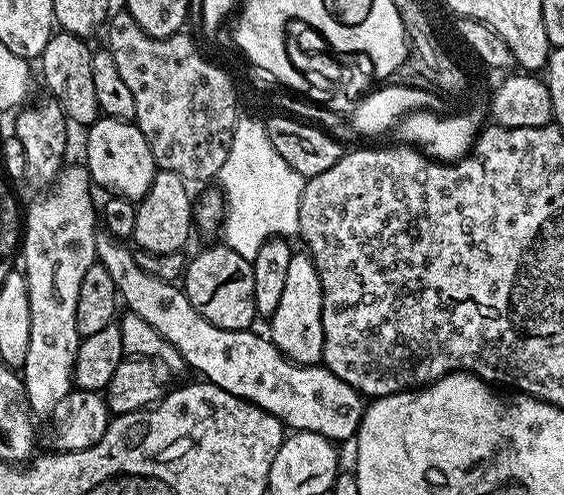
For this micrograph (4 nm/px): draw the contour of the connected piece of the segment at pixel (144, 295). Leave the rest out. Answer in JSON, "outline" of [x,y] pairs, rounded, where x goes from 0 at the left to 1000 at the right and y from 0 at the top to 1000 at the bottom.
{"outline":[[[170,473],[172,527],[181,539],[193,543],[193,560],[200,560],[200,576],[211,588],[216,618],[220,622],[225,618],[223,626],[230,634],[250,640],[250,648],[264,648],[264,657],[271,657],[271,665],[278,665],[282,679],[324,723],[326,735],[333,743],[339,739],[342,747],[355,749],[360,756],[355,760],[365,772],[399,786],[399,794],[413,794],[413,802],[427,802],[434,810],[456,818],[466,830],[477,832],[479,838],[502,853],[504,865],[516,871],[562,875],[589,891],[628,889],[637,855],[644,848],[645,800],[619,778],[612,778],[612,770],[598,764],[580,741],[521,733],[518,725],[509,725],[480,695],[479,683],[472,675],[457,677],[452,665],[434,669],[392,665],[385,657],[363,648],[363,640],[356,640],[356,632],[349,632],[349,624],[342,624],[323,578],[294,572],[257,552],[257,543],[250,543],[250,535],[243,535],[241,509],[225,497],[227,493],[220,485],[207,483],[202,475]]]}

